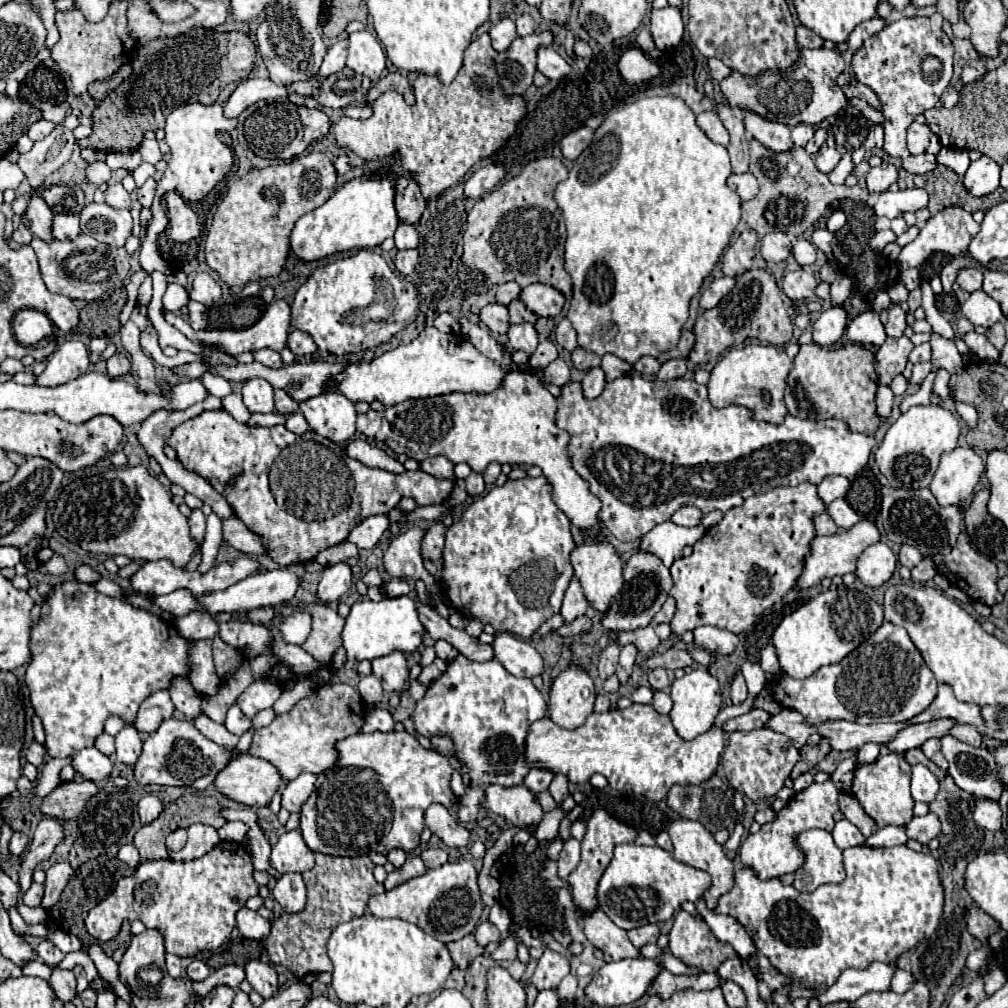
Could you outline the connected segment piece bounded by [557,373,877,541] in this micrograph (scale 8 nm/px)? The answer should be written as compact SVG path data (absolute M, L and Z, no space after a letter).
M629 373L607 383L605 391L593 401L583 397L579 383L567 383L561 387L557 405L557 425L571 435L569 455L573 467L589 481L591 493L601 499L601 521L619 541L641 539L649 529L671 519L683 505L693 505L703 513L713 509L729 511L747 497L773 487L799 485L805 481L819 485L827 475L855 479L867 465L871 449L877 445L871 435L849 433L847 425L839 419L803 421L787 415L781 425L771 425L753 421L747 409L735 405L713 409L707 387L693 379L651 381L639 373Z

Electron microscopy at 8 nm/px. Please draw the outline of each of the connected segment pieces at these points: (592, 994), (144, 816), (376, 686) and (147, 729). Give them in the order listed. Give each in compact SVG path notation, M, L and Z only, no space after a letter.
M623 959L605 963L585 987L585 997L601 1007L635 1003L661 971L653 959Z
M147 795L147 797L143 797L139 801L139 817L141 817L141 823L155 821L161 811L163 811L163 805L161 805L161 801L155 795Z
M367 675L367 677L361 677L359 681L359 695L363 697L363 701L367 705L377 705L381 699L383 699L383 689L381 689L381 683L377 681L377 677L373 675Z
M161 689L153 695L149 695L139 711L137 711L137 717L133 721L133 727L139 731L139 733L153 733L159 729L159 725L169 719L173 715L173 705L171 705L171 697L169 697L169 691L167 689Z

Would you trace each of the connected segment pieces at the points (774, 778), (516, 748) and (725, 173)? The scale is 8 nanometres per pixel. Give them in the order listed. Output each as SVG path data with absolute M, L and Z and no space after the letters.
M771 729L733 731L721 757L721 765L731 787L735 787L753 801L775 797L797 761L799 761L799 751L795 747L795 741Z
M457 655L445 669L445 673L433 681L421 701L417 701L411 719L421 735L451 735L457 757L471 769L473 785L467 789L459 803L459 821L475 821L483 809L483 789L487 783L519 785L523 783L529 765L525 761L525 733L529 725L545 717L547 703L535 689L531 679L513 677L499 661L469 661Z
M636 93L613 106L607 119L595 131L591 145L575 159L573 169L569 171L569 177L555 187L555 201L557 201L559 209L563 211L565 225L567 225L565 271L573 279L573 299L571 299L571 305L567 311L567 319L573 323L573 327L577 331L579 347L583 347L589 353L597 353L599 357L603 357L605 353L613 353L619 359L633 365L643 355L659 357L661 353L673 349L679 343L681 329L689 317L689 301L701 289L703 279L719 263L723 249L729 245L731 235L741 219L739 195L735 191L731 191L725 183L729 175L731 175L731 163L729 163L727 149L723 145L713 143L697 127L693 111L679 97L649 97Z

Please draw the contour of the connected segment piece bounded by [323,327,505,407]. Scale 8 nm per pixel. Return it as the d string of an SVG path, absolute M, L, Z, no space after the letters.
M425 327L419 337L407 345L399 345L371 361L349 363L341 373L325 381L323 389L343 393L353 403L381 401L385 407L391 407L407 399L425 399L453 391L491 393L501 383L503 375L505 371L479 353L467 339L455 337L453 333L441 333L435 327Z

